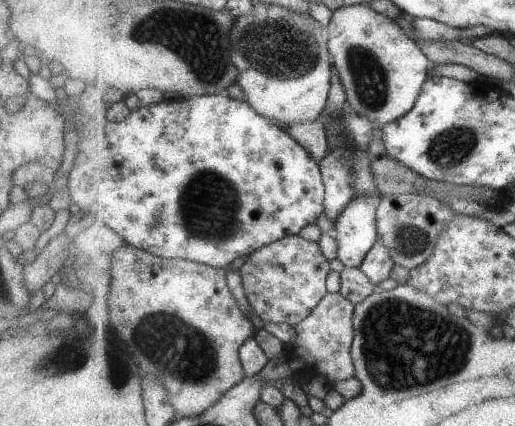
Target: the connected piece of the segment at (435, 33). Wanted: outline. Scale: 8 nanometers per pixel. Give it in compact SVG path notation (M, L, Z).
M418 18L414 20L414 28L416 28L416 36L420 40L473 40L481 36L498 34L496 30L487 26L473 26L470 28L453 27L443 22L428 19Z

